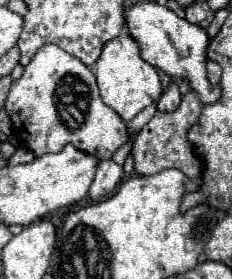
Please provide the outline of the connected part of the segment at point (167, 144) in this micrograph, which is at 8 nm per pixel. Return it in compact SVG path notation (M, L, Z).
M195 92L185 94L177 110L155 112L155 116L149 120L149 124L145 124L143 130L137 134L133 148L131 148L131 156L135 162L137 174L149 176L149 174L157 174L165 168L177 168L183 174L187 174L189 178L199 178L203 172L203 162L199 156L193 156L193 144L187 140L187 132L191 126L197 124L199 116L201 116L201 102Z

